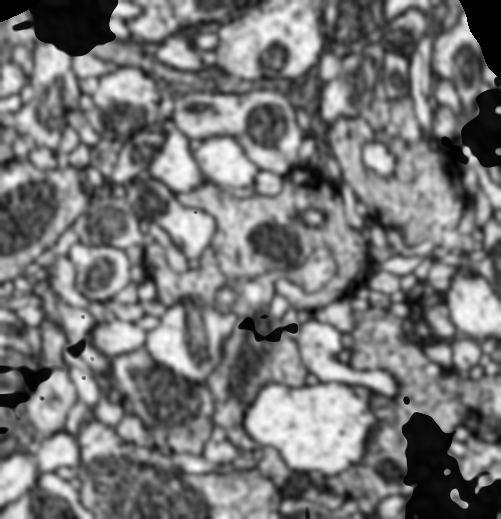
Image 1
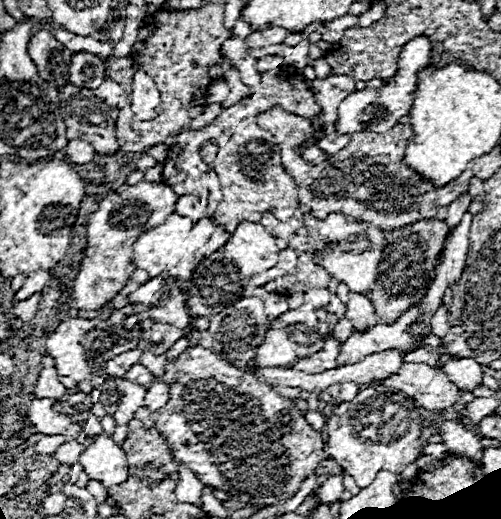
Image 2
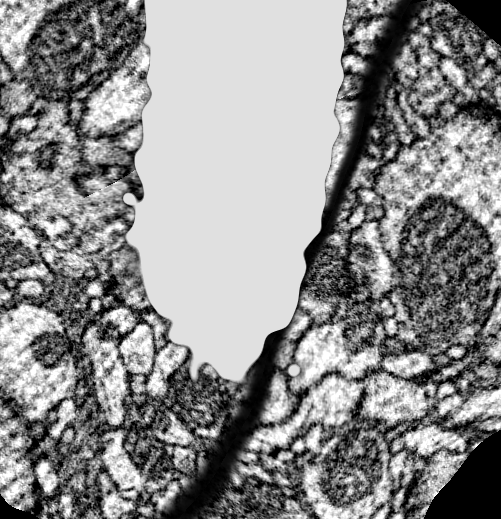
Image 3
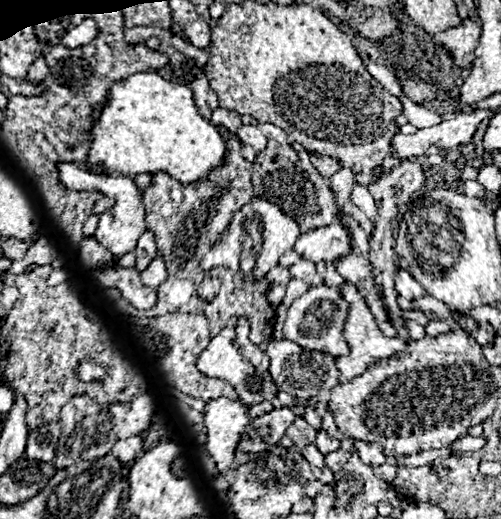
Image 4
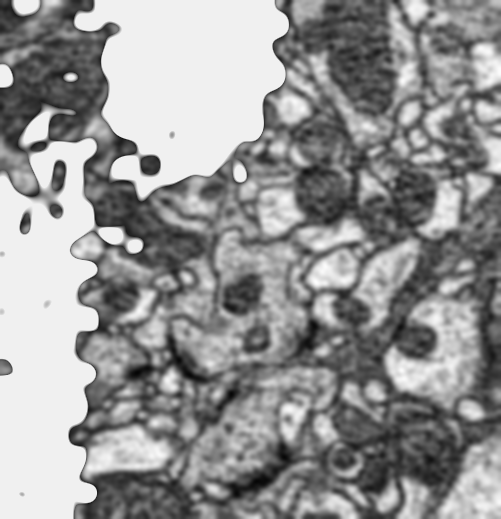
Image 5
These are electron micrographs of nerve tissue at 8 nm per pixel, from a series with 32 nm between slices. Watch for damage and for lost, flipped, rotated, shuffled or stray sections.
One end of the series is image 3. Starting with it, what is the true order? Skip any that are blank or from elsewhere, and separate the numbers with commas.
3, 5, 2, 1, 4

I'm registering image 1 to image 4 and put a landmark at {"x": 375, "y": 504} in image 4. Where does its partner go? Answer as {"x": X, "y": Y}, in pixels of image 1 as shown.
{"x": 23, "y": 105}

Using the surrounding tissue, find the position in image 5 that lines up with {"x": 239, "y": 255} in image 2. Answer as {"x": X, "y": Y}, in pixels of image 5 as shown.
{"x": 293, "y": 210}

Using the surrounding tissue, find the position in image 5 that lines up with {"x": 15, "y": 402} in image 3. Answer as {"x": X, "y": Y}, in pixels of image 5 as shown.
{"x": 483, "y": 325}

